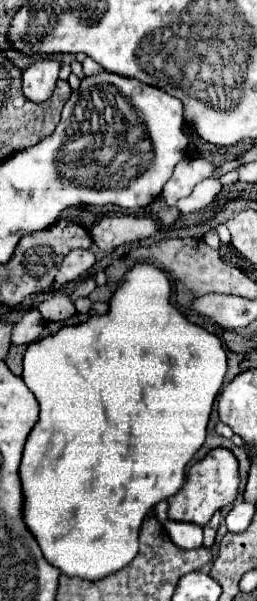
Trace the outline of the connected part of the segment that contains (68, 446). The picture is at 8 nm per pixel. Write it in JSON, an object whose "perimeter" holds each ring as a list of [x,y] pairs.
{"perimeter":[[[149,262],[135,264],[127,274],[121,288],[115,290],[109,314],[105,316],[93,316],[85,324],[77,326],[65,326],[55,336],[43,338],[31,346],[27,346],[25,358],[23,358],[23,380],[27,388],[35,394],[41,414],[39,422],[31,430],[23,460],[21,460],[21,484],[25,494],[25,506],[23,506],[23,518],[29,530],[35,534],[45,558],[57,566],[67,576],[79,576],[85,580],[99,580],[101,576],[109,576],[121,568],[125,568],[139,552],[139,528],[145,518],[145,514],[161,500],[171,498],[185,482],[185,466],[195,456],[195,452],[205,442],[205,430],[209,422],[209,414],[215,402],[215,396],[223,384],[223,376],[227,372],[227,352],[221,344],[221,340],[215,334],[209,334],[201,326],[191,324],[179,310],[171,304],[171,284],[163,270]]]}

